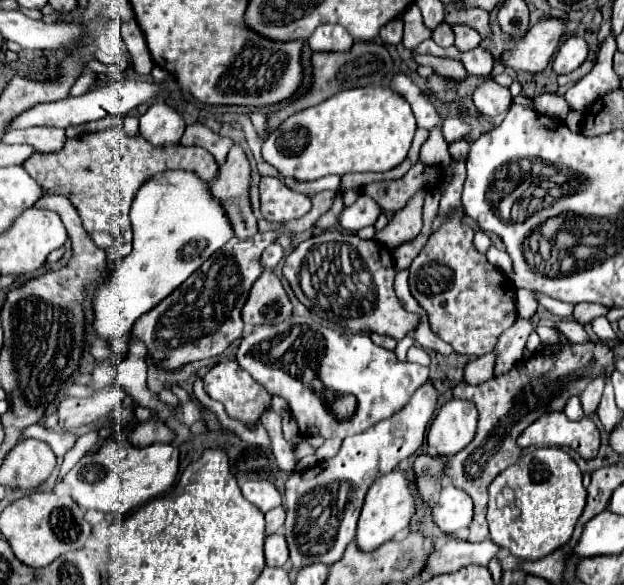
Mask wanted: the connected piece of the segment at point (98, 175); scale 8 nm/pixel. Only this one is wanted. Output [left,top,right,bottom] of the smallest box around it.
[23,129,219,241]

